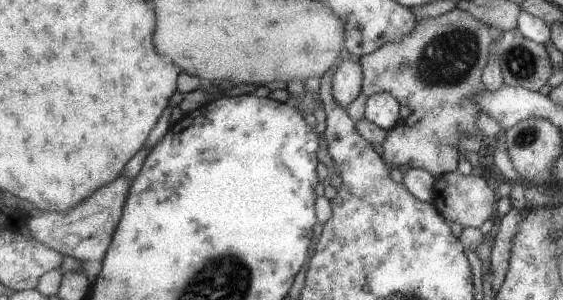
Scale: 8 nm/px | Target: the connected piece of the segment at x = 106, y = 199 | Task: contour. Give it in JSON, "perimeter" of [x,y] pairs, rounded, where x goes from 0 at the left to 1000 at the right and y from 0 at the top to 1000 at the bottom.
{"perimeter":[[[210,590],[199,617],[178,630],[163,663],[156,663],[123,710],[82,707],[67,693],[57,700],[52,733],[55,783],[89,827],[130,853],[146,870],[174,870],[192,853],[206,787],[206,763],[215,737],[220,677],[226,680],[227,630],[234,597]]]}

